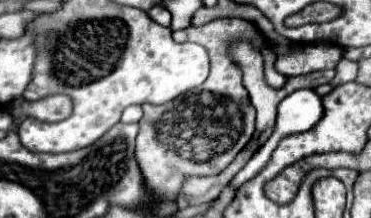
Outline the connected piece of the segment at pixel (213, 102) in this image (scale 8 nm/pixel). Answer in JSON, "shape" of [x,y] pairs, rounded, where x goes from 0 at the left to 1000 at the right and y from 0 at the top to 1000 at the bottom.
{"shape":[[[580,87],[547,124],[466,142],[472,188],[526,188],[558,225],[569,335],[542,399],[499,427],[499,445],[477,463],[450,482],[385,482],[364,711],[396,812],[396,858],[418,876],[423,913],[474,908],[499,812],[547,812],[601,784],[677,638],[687,601],[687,500],[650,381],[644,307],[633,307],[612,252],[617,197],[650,170],[677,179],[693,229],[709,206],[693,124],[655,87]]]}

